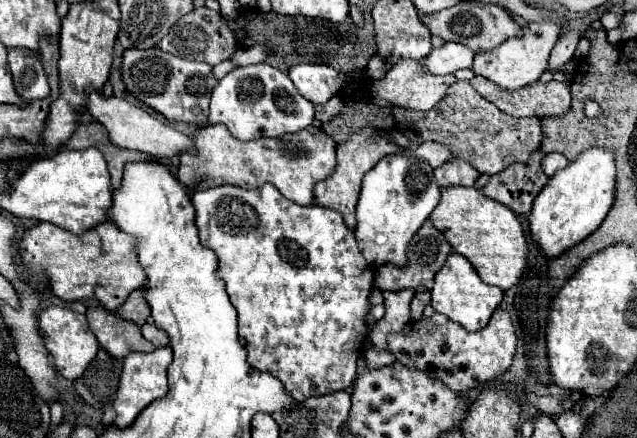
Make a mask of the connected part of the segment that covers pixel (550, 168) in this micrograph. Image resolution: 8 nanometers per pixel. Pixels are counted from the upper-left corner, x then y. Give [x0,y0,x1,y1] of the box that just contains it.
[541,153,569,177]

